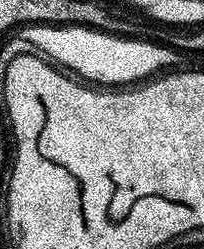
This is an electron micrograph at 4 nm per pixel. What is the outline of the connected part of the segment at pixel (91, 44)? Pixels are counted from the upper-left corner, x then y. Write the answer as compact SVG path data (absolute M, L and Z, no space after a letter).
M23 25L17 28L16 35L24 42L31 43L35 52L49 57L59 68L94 85L134 85L173 68L170 66L174 63L175 52L169 46L166 48L158 43L145 43L142 39L122 39L126 37L89 27Z

